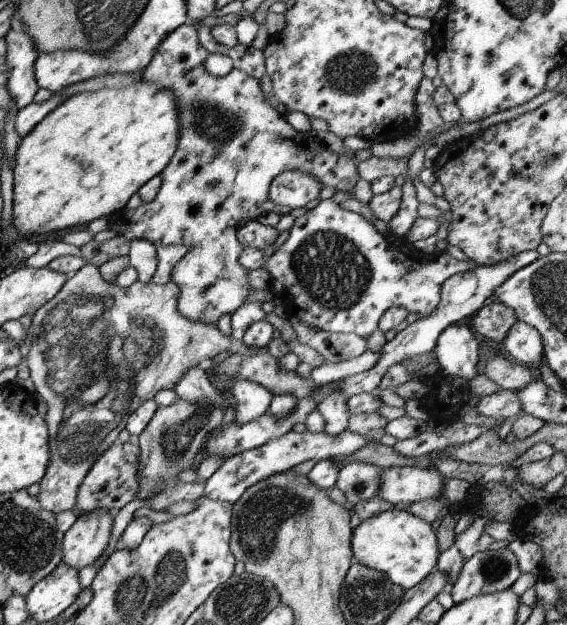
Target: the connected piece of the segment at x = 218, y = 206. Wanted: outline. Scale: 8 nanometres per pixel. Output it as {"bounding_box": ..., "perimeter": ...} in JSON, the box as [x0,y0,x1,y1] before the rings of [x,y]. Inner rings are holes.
{"bounding_box":[109,22,359,325],"perimeter":[[[188,22],[179,25],[177,29],[171,31],[171,33],[159,43],[157,49],[154,51],[153,59],[151,59],[147,67],[144,67],[140,77],[141,81],[145,81],[145,83],[159,83],[161,89],[171,89],[171,91],[173,91],[175,109],[177,109],[177,147],[171,156],[170,162],[167,163],[163,171],[160,171],[158,175],[160,177],[160,185],[154,198],[148,202],[141,202],[141,205],[136,209],[123,208],[121,211],[112,213],[109,216],[111,221],[109,230],[116,233],[117,236],[123,236],[129,241],[133,239],[145,239],[145,241],[152,243],[154,247],[165,244],[187,245],[187,253],[185,253],[185,255],[173,265],[173,269],[171,269],[170,281],[177,285],[177,289],[179,289],[175,309],[179,311],[181,317],[185,317],[185,319],[189,319],[189,321],[193,323],[215,325],[221,315],[231,315],[233,311],[237,311],[237,309],[245,303],[245,297],[249,295],[249,291],[251,290],[247,281],[247,270],[243,269],[243,267],[238,264],[238,257],[243,246],[236,237],[237,227],[246,221],[256,220],[259,215],[265,215],[266,213],[275,211],[275,204],[268,197],[269,184],[272,182],[272,179],[282,171],[303,171],[303,173],[309,173],[313,179],[317,179],[317,183],[319,183],[322,188],[332,188],[334,195],[341,193],[344,196],[345,193],[348,193],[350,198],[353,198],[354,186],[359,180],[356,169],[359,160],[355,158],[355,153],[348,148],[346,148],[344,152],[340,151],[339,153],[335,153],[319,142],[313,134],[296,131],[287,122],[285,117],[279,115],[275,107],[272,107],[267,99],[265,99],[263,93],[261,93],[259,81],[249,77],[246,73],[234,68],[231,72],[227,73],[227,75],[221,77],[209,75],[203,67],[203,62],[207,55],[209,55],[209,52],[199,43],[197,31],[193,28],[192,24]]]}

